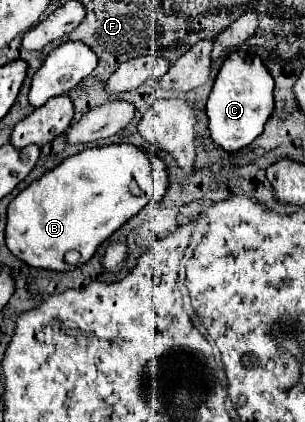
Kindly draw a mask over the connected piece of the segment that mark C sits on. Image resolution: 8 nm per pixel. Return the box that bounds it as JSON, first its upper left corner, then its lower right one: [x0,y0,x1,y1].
[207,50,273,152]

